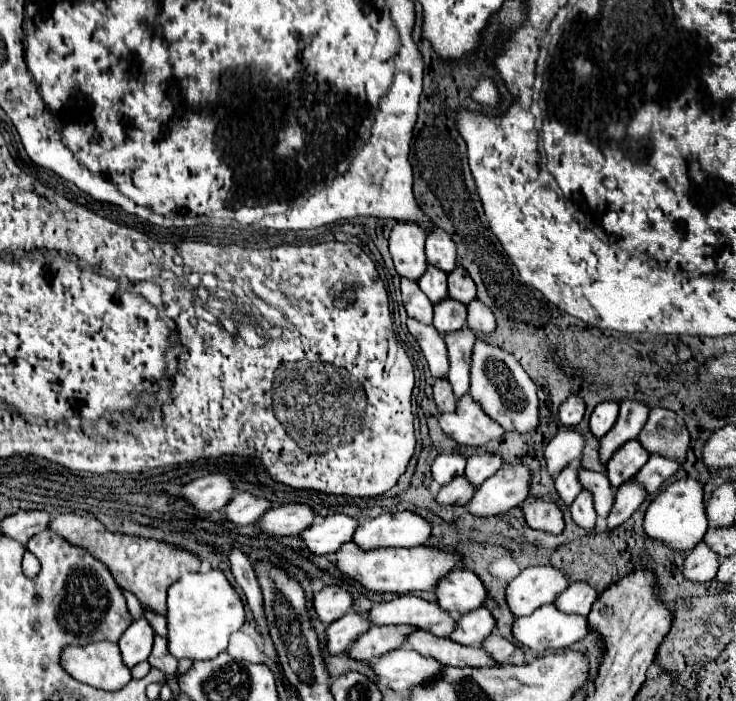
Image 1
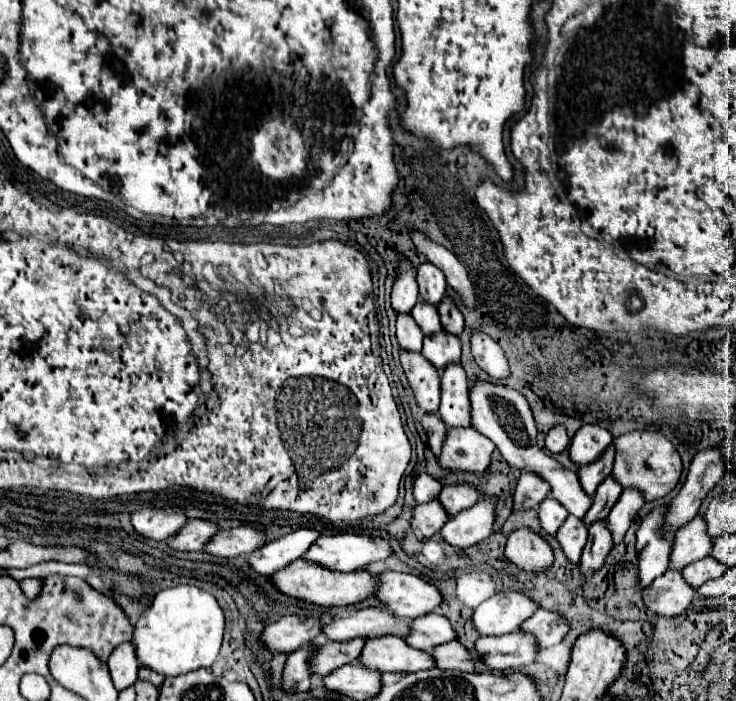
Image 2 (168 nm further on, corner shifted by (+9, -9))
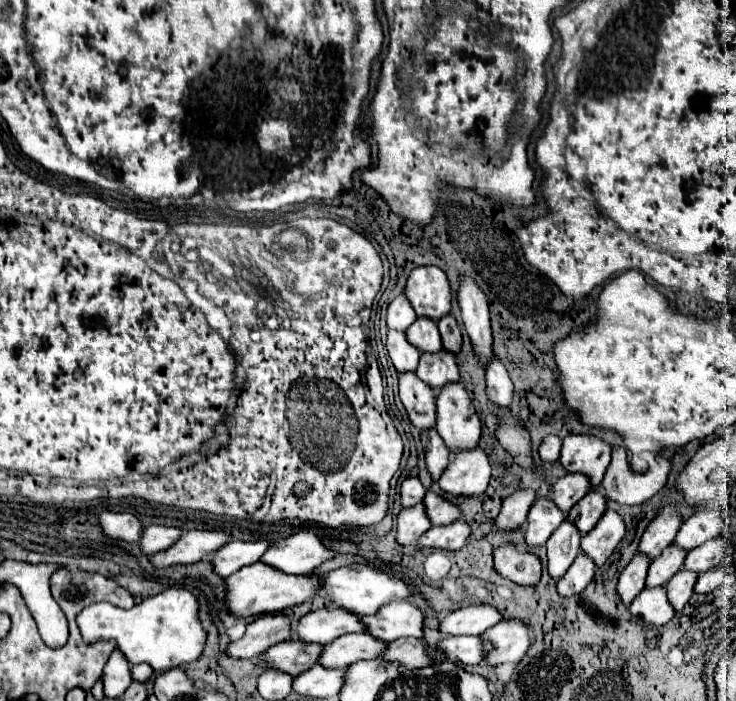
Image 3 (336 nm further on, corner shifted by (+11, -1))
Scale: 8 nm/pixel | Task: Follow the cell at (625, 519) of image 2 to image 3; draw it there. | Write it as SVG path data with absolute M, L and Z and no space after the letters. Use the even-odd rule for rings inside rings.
M608 510L600 518L596 528L592 532L588 532L586 536L582 536L580 550L594 560L596 568L600 568L608 560L608 556L614 552L618 542L622 540L624 530L626 528L624 528L624 522L622 522L620 514Z

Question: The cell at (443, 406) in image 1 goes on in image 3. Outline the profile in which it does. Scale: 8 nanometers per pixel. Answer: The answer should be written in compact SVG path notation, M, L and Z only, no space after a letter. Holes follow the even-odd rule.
M428 430L428 434L420 434L420 440L422 440L422 446L424 446L428 472L430 472L432 480L438 482L438 478L442 476L442 472L446 470L446 466L450 462L448 448L442 444L442 440L438 438L438 434L434 430Z

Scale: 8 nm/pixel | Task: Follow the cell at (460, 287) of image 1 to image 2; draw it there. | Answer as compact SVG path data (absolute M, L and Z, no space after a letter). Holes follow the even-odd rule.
M444 296L442 302L438 304L438 312L440 312L440 320L442 320L442 328L452 332L452 334L460 334L464 328L464 316L458 310L456 302L450 296Z

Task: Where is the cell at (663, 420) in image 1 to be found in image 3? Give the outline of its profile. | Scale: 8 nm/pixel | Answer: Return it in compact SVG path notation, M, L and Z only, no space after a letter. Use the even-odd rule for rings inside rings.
M612 448L612 462L602 480L602 488L608 500L622 506L638 506L650 500L664 484L670 472L670 462L664 456L656 456L648 472L634 472L626 462L624 448Z

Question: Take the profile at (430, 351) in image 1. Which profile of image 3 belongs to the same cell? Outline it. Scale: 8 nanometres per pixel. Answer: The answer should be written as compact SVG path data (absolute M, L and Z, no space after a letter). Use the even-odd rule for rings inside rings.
M400 374L400 402L416 430L430 430L436 424L436 396L414 374Z

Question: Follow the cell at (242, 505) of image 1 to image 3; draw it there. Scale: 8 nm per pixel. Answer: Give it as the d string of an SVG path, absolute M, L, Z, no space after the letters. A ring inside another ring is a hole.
M148 526L142 530L140 536L140 552L144 554L156 554L158 550L166 550L180 538L178 528L168 528L168 526Z

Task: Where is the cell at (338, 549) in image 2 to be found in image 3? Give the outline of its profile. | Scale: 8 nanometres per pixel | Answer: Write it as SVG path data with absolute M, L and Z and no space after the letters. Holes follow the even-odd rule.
M302 530L284 540L274 542L260 558L266 566L272 566L284 574L304 574L318 564L334 558L332 550L326 550L316 534Z

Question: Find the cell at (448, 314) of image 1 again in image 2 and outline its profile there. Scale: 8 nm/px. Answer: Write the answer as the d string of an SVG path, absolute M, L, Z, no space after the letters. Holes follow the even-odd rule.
M440 330L436 334L424 336L424 348L422 354L438 368L442 370L450 362L460 360L460 340L456 334L450 334L446 330Z

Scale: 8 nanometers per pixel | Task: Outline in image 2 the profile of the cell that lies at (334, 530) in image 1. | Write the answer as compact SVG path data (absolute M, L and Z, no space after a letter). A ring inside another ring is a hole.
M300 528L296 532L290 532L274 542L268 542L266 546L254 550L254 554L248 556L248 562L258 574L270 576L288 564L300 560L308 548L320 538L320 532L314 528Z

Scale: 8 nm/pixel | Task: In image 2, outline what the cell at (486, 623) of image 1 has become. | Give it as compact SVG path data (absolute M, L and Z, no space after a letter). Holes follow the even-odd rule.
M426 614L426 618L416 618L412 622L412 632L406 642L418 650L432 652L436 646L458 640L452 622L442 614Z

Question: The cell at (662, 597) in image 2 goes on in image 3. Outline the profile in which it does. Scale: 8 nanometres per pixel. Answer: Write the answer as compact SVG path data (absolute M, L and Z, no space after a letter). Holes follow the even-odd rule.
M660 586L658 590L642 590L634 602L630 604L630 614L638 620L642 620L644 624L650 626L664 626L672 620L672 606L668 606L668 598L664 594L664 586Z

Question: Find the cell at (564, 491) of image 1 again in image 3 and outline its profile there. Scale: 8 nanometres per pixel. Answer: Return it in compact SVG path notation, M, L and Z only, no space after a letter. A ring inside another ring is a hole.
M552 498L548 500L536 500L528 512L528 520L524 526L524 536L526 536L526 544L532 548L544 546L546 540L550 538L550 534L564 522L564 514L560 512L560 508L556 508L556 504L552 502Z

